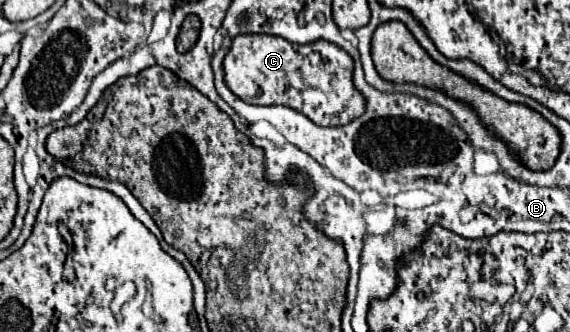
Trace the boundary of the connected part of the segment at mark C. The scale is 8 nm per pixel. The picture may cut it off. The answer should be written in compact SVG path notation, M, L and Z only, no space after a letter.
M237 35L223 61L223 69L225 69L225 83L245 103L285 105L303 113L321 127L345 125L365 113L365 97L353 85L353 59L341 47L329 41L297 45L275 35Z

